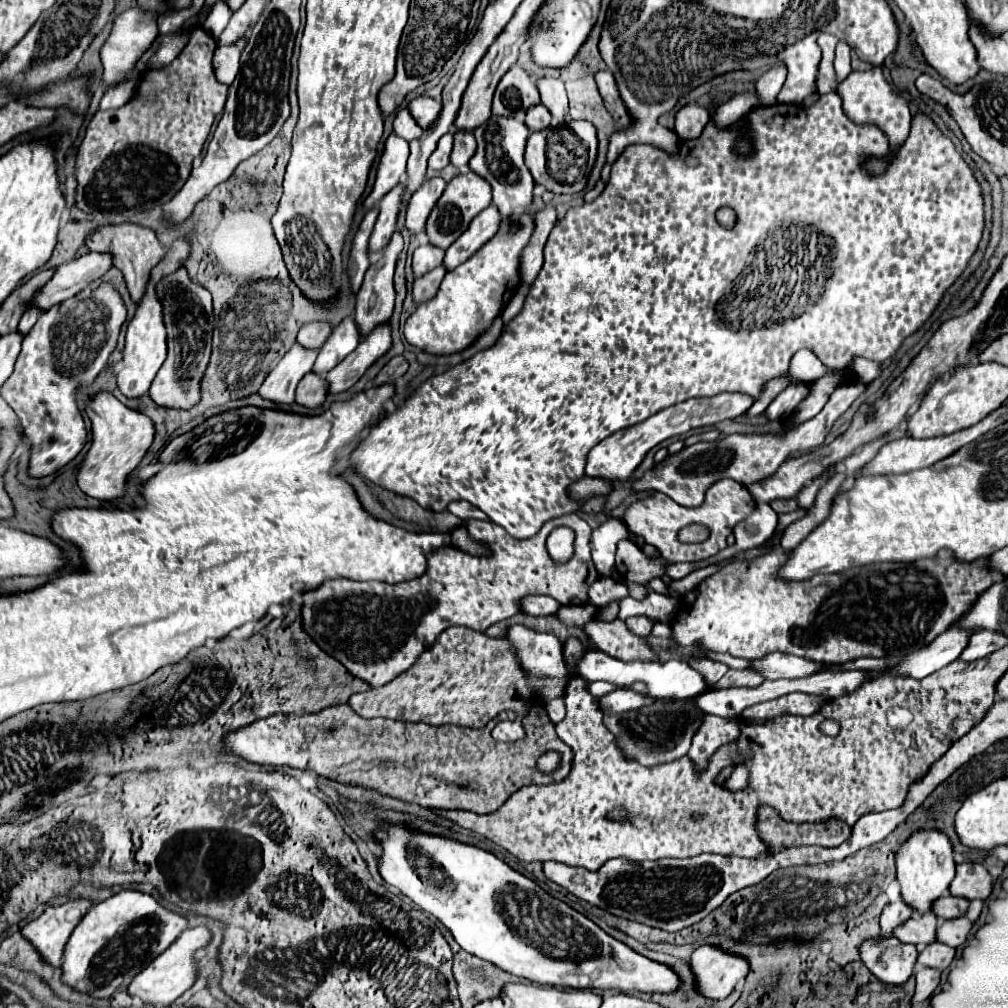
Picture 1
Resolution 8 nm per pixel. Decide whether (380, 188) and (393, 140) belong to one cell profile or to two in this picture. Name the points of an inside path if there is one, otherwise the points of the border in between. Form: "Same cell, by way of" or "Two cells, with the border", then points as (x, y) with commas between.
Same cell, by way of (387, 164)

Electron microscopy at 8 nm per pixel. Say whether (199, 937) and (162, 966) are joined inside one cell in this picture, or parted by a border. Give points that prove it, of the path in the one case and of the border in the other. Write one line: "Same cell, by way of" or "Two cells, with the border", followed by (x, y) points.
Same cell, by way of (180, 951)

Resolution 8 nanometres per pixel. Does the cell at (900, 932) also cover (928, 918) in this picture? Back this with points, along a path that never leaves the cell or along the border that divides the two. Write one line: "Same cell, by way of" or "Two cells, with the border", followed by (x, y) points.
Same cell, by way of (914, 927)

